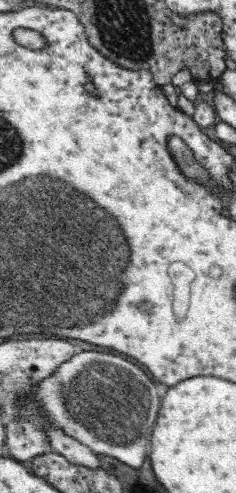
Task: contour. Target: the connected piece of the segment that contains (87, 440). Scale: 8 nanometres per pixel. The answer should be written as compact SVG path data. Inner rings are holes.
M79 350L50 378L40 382L36 401L48 421L60 425L91 451L112 456L136 470L146 462L146 444L156 422L160 398L154 382L136 365L110 353Z

